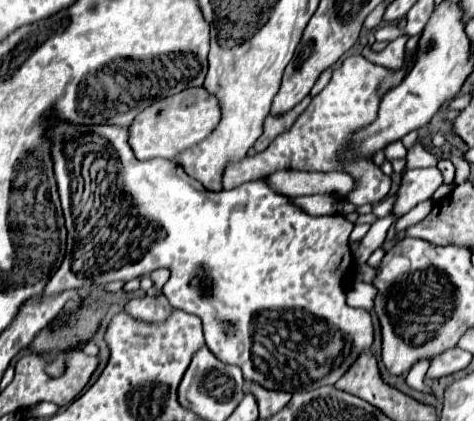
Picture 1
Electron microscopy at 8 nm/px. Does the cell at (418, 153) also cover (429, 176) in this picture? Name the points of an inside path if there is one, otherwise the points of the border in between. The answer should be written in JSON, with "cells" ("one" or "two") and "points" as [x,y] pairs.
{"cells":"two","points":[[404,171],[409,171],[410,169],[437,166]]}

